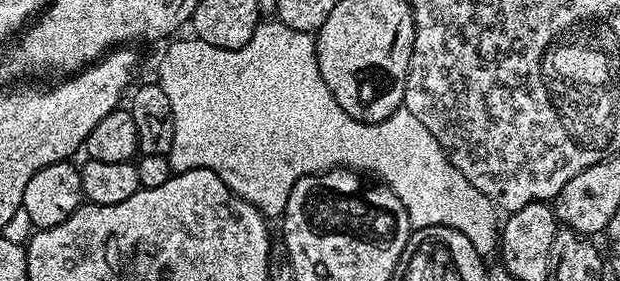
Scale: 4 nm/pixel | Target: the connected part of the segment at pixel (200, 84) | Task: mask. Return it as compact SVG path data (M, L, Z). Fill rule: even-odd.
M262 20L258 22L251 40L247 40L247 44L243 44L243 48L238 50L215 48L215 44L207 44L199 37L188 37L178 37L176 40L173 40L178 40L178 42L170 41L168 43L170 46L166 48L165 55L161 58L159 85L163 88L163 92L167 92L167 100L171 100L171 112L173 113L173 123L175 124L175 140L171 144L167 155L169 167L174 172L207 168L211 172L215 172L215 176L219 176L219 180L223 180L223 184L227 184L227 188L233 194L257 207L265 215L266 219L277 220L284 215L287 196L291 196L291 188L303 176L321 174L325 170L338 168L361 172L374 170L378 174L376 177L384 185L389 186L391 192L395 192L395 196L399 196L399 200L403 200L403 208L407 208L410 227L419 230L428 226L455 228L459 232L463 232L463 236L467 236L467 240L471 240L475 252L482 256L488 256L492 250L494 253L498 249L499 218L497 222L497 217L499 217L499 211L497 207L493 205L490 198L483 196L483 192L479 192L479 188L475 188L471 184L471 180L467 180L467 176L463 176L463 172L459 172L451 165L449 157L441 150L441 146L435 140L435 136L431 136L431 132L427 132L427 128L423 128L423 124L419 124L419 120L415 120L415 116L411 116L409 110L404 108L396 110L392 116L382 122L357 122L351 116L347 116L347 112L343 112L343 108L339 108L339 100L335 100L335 96L331 96L331 88L327 88L327 80L323 80L323 72L319 72L317 39L313 34L299 32L295 28L287 28L287 24L276 20Z

